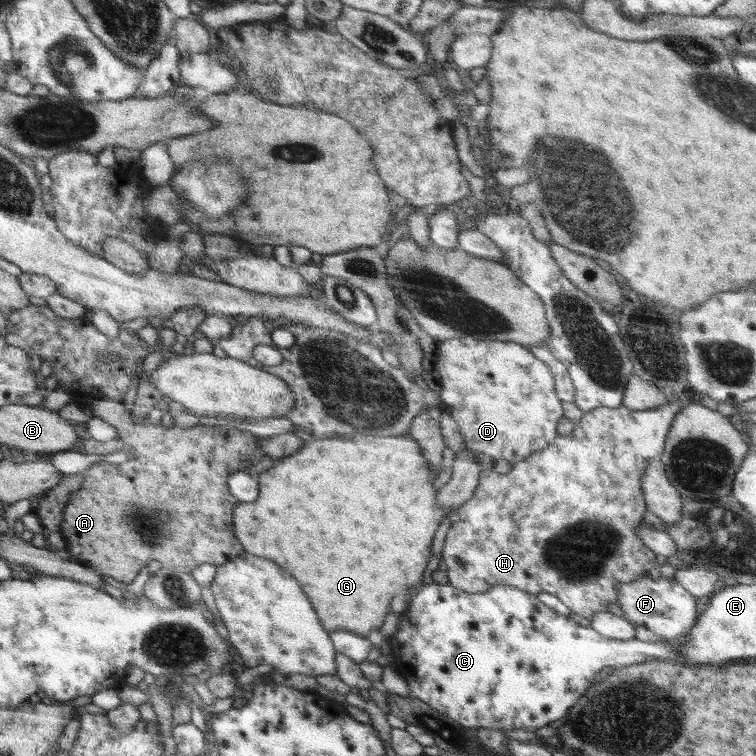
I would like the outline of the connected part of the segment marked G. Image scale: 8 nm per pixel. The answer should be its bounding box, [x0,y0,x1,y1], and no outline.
[233,435,444,637]

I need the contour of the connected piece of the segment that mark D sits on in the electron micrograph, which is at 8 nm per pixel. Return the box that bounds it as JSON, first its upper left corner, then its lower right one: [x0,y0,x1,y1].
[431,337,563,465]

